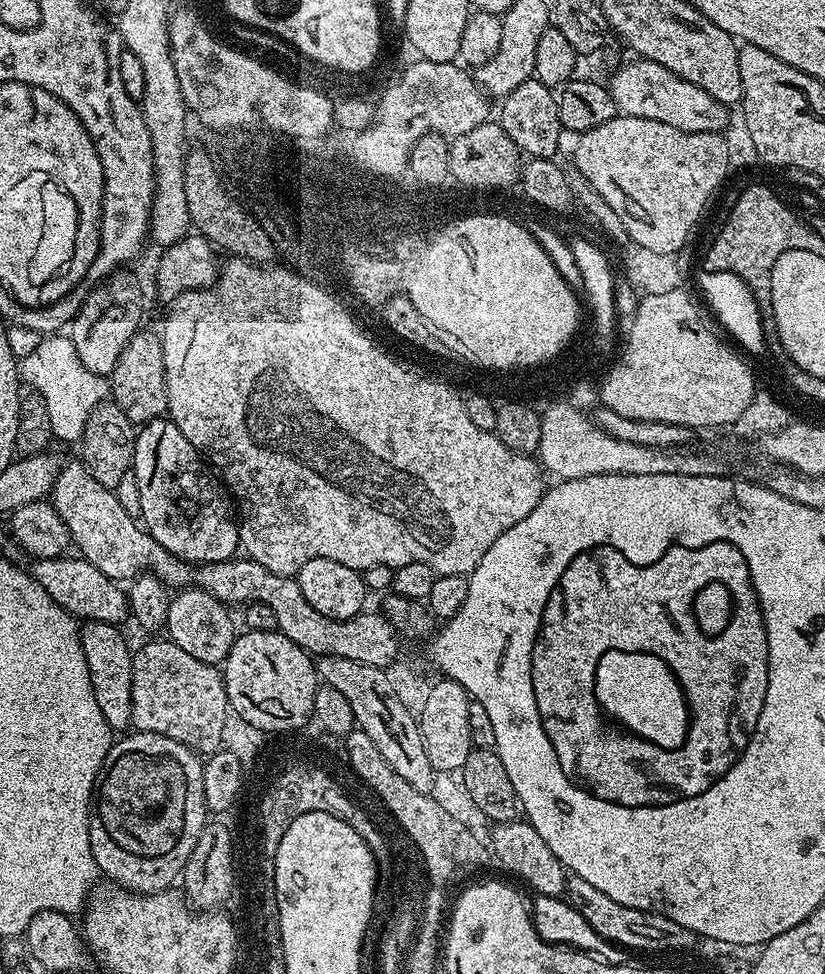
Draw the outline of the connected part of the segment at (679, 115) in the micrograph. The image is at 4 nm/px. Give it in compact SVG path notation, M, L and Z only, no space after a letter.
M632 58L613 74L606 86L612 91L617 113L666 122L666 126L674 126L674 130L687 132L720 132L723 129L725 105L706 94L706 90L694 86L694 82L678 78L678 74L666 70L666 66L658 66L653 60Z

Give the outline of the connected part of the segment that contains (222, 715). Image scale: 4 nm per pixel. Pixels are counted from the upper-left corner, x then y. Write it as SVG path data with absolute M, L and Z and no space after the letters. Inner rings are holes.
M170 639L152 640L133 651L130 702L131 727L135 731L174 738L174 742L182 742L182 746L191 748L197 754L211 754L221 747L220 739L224 736L224 727L228 724L228 716L230 717L228 695L221 669L206 662L198 662L198 658L186 654L182 646Z

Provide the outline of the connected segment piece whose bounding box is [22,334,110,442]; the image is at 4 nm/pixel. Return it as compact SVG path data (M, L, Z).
M68 334L45 335L41 345L22 360L22 380L46 402L52 435L57 441L79 441L80 435L86 430L86 418L90 418L97 406L105 403L110 396L109 377L94 374L84 365Z

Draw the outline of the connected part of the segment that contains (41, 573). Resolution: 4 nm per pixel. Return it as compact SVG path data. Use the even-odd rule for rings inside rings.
M65 554L55 560L36 560L33 565L30 571L38 586L42 586L42 590L46 590L46 594L50 594L50 598L54 598L54 602L58 602L58 606L62 606L62 610L74 618L117 626L123 625L124 619L129 619L130 609L125 589L117 581L106 578L98 566L90 566L90 562L79 555Z

